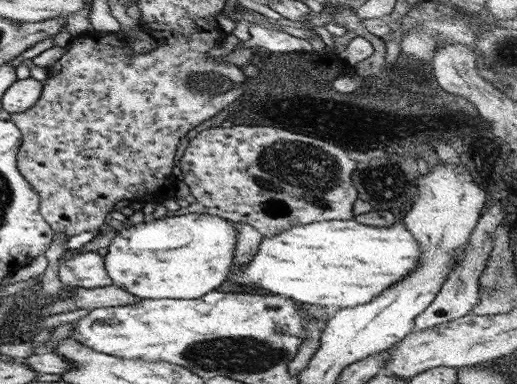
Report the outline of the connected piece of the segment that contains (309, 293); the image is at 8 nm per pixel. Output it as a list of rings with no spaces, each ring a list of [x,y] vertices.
[[[323,220],[310,224],[299,224],[272,236],[262,238],[258,252],[254,254],[254,260],[246,264],[244,268],[234,265],[230,267],[228,278],[236,284],[246,284],[254,288],[262,288],[274,294],[282,294],[293,301],[310,305],[320,305],[332,311],[342,308],[354,308],[364,303],[369,303],[390,285],[395,285],[400,279],[406,277],[416,264],[420,264],[420,246],[412,238],[412,234],[404,222],[394,222],[396,226],[368,226],[350,220]]]

